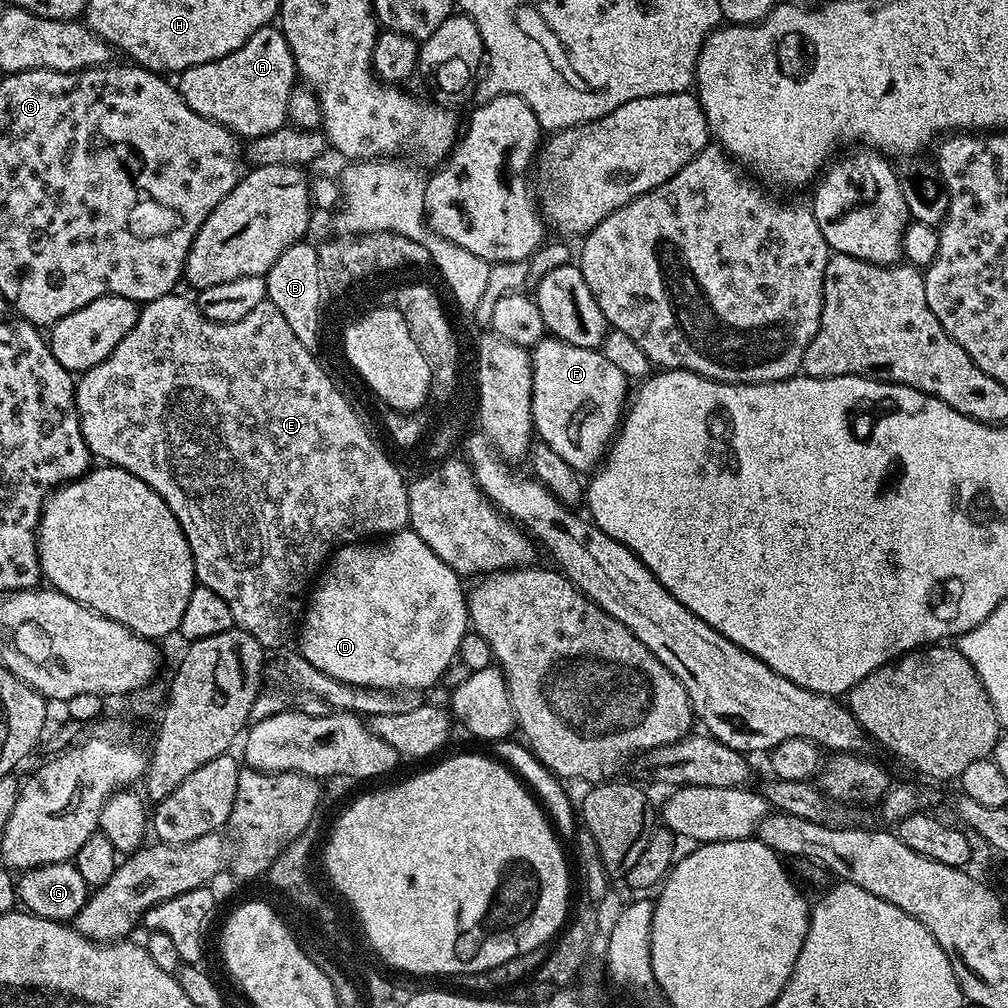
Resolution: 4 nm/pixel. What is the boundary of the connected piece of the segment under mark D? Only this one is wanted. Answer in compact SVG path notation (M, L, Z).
M414 531L393 532L387 539L380 538L375 542L361 542L357 545L345 544L343 548L337 548L332 553L307 597L306 611L303 613L302 623L298 628L298 636L300 632L299 655L304 656L306 662L310 662L318 670L324 671L330 678L353 684L356 687L428 690L431 684L439 685L443 681L445 670L459 657L460 643L470 632L466 588L460 584L463 583L456 571L450 566L446 566L446 562L442 562L442 558L438 558L438 554L434 554L434 550L430 550L430 546L426 546L426 542L422 542L422 538L418 538L418 534Z

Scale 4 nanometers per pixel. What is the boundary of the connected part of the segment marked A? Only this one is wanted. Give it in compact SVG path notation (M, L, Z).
M269 26L254 30L250 38L238 50L218 58L214 62L206 62L198 66L190 66L179 73L178 87L186 106L194 110L194 114L202 114L202 118L210 118L210 122L218 122L223 128L235 132L237 137L251 138L270 134L274 130L288 124L286 102L290 102L290 90L298 83L294 54L280 33L279 27Z

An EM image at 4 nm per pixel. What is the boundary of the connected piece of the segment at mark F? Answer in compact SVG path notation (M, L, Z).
M545 338L531 349L532 358L532 426L544 441L577 473L588 474L603 461L622 421L630 400L630 381L595 348L567 344L564 340Z

